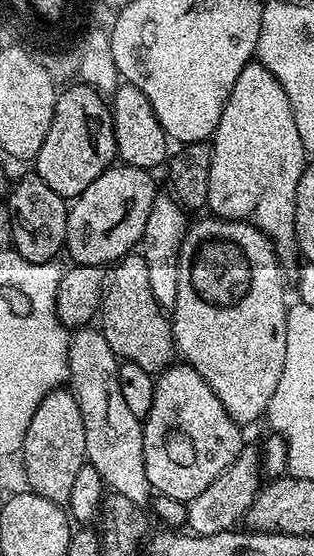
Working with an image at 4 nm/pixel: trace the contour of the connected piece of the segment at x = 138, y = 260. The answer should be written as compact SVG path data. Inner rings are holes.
M128 254L110 272L111 277L106 277L105 291L102 293L101 331L104 338L110 342L119 339L127 355L124 357L147 372L158 374L170 368L177 356L175 335L171 332L168 313L157 302L157 298L153 298L153 289L149 286L149 266L145 258L141 254Z

